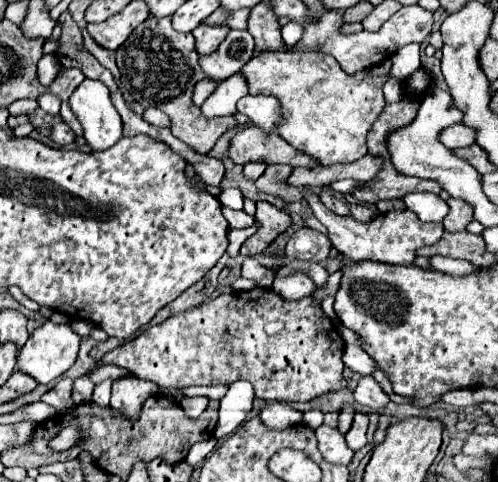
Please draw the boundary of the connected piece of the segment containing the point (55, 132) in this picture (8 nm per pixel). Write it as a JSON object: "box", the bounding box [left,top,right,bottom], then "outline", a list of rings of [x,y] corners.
{"box":[51,122,75,146],"outline":[[[61,122],[61,124],[55,124],[51,128],[51,140],[57,142],[59,146],[65,146],[65,144],[71,144],[75,140],[75,134],[73,134],[73,130],[67,124]]]}

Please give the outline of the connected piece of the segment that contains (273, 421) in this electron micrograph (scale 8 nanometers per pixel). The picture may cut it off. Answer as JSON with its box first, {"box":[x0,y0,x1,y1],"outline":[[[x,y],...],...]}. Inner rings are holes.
{"box":[259,402,303,430],"outline":[[[273,402],[259,412],[263,424],[271,430],[287,430],[303,422],[303,412],[295,410],[285,402]]]}

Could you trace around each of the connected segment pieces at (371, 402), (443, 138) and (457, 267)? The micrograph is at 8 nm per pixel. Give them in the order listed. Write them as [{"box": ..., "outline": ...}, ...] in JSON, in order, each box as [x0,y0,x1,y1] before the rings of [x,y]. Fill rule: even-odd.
[{"box":[353,376,389,412],"outline":[[[361,376],[353,394],[361,406],[373,412],[379,412],[389,402],[389,394],[379,386],[379,382],[373,376]]]},{"box":[439,124,475,148],"outline":[[[455,124],[449,126],[447,130],[443,130],[443,134],[439,134],[439,142],[443,142],[443,146],[447,148],[465,148],[475,144],[475,130],[465,126],[465,124]]]},{"box":[431,256,479,276],"outline":[[[433,256],[431,258],[431,266],[435,270],[441,270],[441,272],[447,272],[451,276],[467,276],[475,270],[479,270],[475,264],[471,262],[465,262],[465,260],[455,260],[455,258],[441,258],[441,256]]]}]

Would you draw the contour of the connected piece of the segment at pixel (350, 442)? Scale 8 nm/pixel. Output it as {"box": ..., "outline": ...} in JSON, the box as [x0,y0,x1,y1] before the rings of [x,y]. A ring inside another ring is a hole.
{"box":[345,412,369,450],"outline":[[[355,412],[353,426],[351,426],[351,430],[345,434],[347,446],[349,446],[351,450],[359,450],[359,448],[363,448],[363,446],[367,444],[367,426],[369,426],[367,414]]]}

